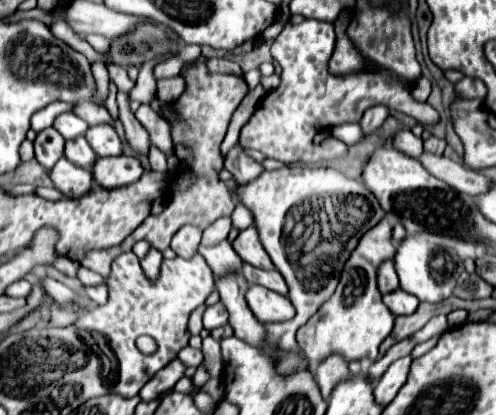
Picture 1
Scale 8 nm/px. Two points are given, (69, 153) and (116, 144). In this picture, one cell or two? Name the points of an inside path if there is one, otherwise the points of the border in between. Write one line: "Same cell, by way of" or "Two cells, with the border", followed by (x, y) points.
Two cells, with the border (84, 136), (86, 138), (86, 141), (88, 141), (88, 143), (90, 144), (90, 147), (92, 147), (93, 152), (96, 153), (96, 155), (99, 158)

